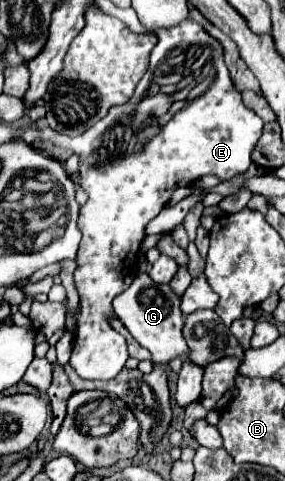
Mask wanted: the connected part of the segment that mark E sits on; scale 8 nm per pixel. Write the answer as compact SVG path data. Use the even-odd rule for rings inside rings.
M191 19L153 33L157 36L157 45L151 51L151 65L139 81L129 105L113 107L107 117L79 137L57 135L53 129L31 129L35 143L49 141L79 155L81 187L89 195L77 221L83 233L75 271L81 315L69 361L81 379L115 379L129 357L127 341L111 329L109 317L113 315L111 301L131 285L137 273L137 253L145 239L145 225L159 215L177 187L193 185L193 181L203 175L215 175L219 181L243 175L251 165L251 151L263 133L261 117L243 105L241 93L235 91L231 83L223 63L223 47L217 39ZM151 83L167 83L169 95L185 95L183 107L175 111L169 123L163 125L141 151L119 151L119 145L107 143L105 135L121 125L121 115L129 113L131 105L137 105L147 95Z

